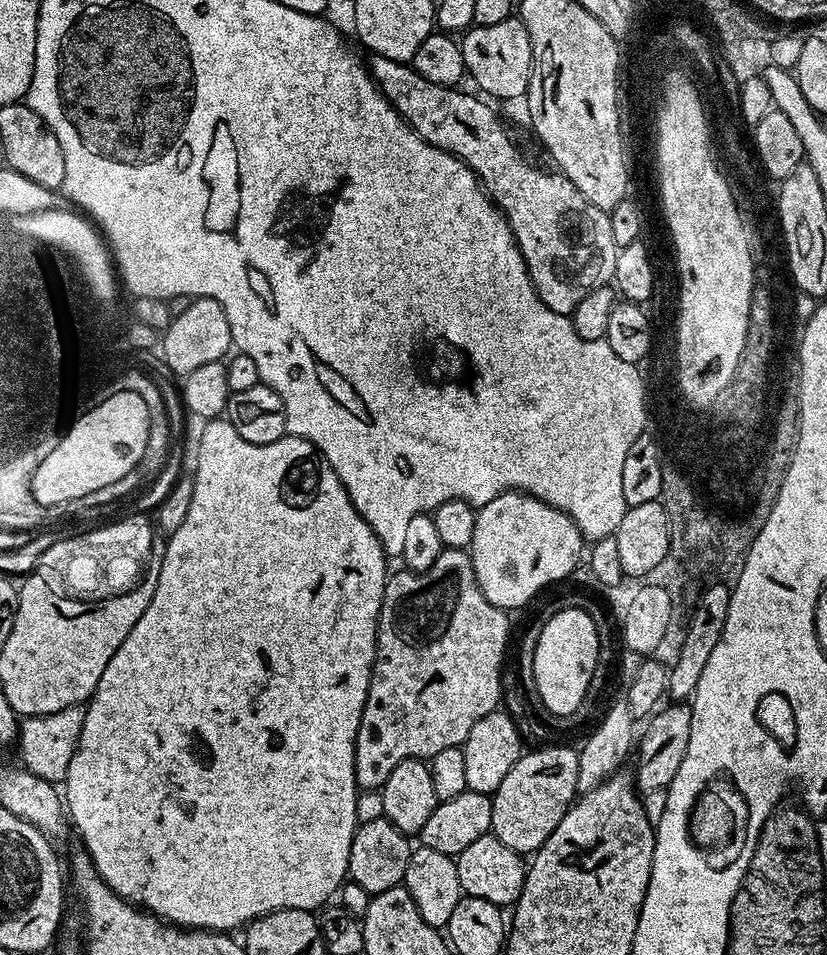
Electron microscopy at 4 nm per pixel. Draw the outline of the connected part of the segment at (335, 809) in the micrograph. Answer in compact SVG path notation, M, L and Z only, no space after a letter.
M217 418L217 419L215 419L215 420L210 420L210 421L207 421L207 423L205 423L205 424L204 424L204 425L203 425L203 427L204 427L204 429L202 429L202 430L201 430L201 432L200 432L200 445L198 445L198 446L197 446L197 448L196 448L196 472L195 472L195 471L194 471L194 475L193 475L193 476L192 476L192 497L191 497L191 498L190 498L190 506L189 506L189 507L188 507L188 509L187 509L187 510L186 510L186 518L185 518L185 519L183 519L183 521L182 521L182 526L178 526L178 530L174 530L174 531L173 531L173 532L171 532L171 534L170 534L170 535L169 535L169 536L168 536L168 537L167 537L167 540L168 540L168 545L167 545L167 544L166 544L166 543L165 543L165 544L164 544L164 545L163 545L163 548L162 548L162 555L161 555L161 558L160 558L160 573L159 573L159 574L158 574L158 586L157 586L157 587L156 587L156 589L155 589L155 590L154 590L154 598L150 598L150 606L146 606L146 610L145 610L145 611L144 611L144 613L143 613L143 614L142 614L142 618L138 618L138 622L134 622L134 630L132 630L132 631L131 631L131 632L130 632L130 634L128 634L128 635L127 635L127 636L126 636L126 642L122 642L122 646L118 646L118 650L117 650L117 651L116 651L116 653L115 653L115 654L114 654L114 658L110 658L110 662L106 662L106 670L102 670L102 678L98 678L98 686L97 686L97 687L96 687L96 689L95 689L95 690L94 690L94 694L93 694L93 695L92 695L92 696L91 696L91 697L90 697L90 699L88 699L88 700L87 700L87 702L86 702L86 722L85 722L85 723L83 723L83 724L82 724L82 734L81 734L81 735L80 735L80 737L79 737L79 738L78 738L78 746L77 746L77 747L76 747L76 749L75 749L75 750L74 750L74 758L70 758L70 766L69 766L69 767L68 767L68 769L67 769L67 770L66 770L66 774L65 774L65 775L64 775L64 779L63 779L63 781L62 781L62 795L63 795L63 797L64 797L64 802L65 802L65 805L66 805L66 811L67 811L67 813L68 813L68 815L69 815L69 817L70 817L70 824L71 824L71 827L72 827L72 828L73 828L73 829L75 829L75 831L76 831L76 828L77 828L77 830L78 830L78 832L79 832L79 834L80 834L80 836L81 836L81 838L82 838L82 839L84 839L84 842L85 842L85 844L86 844L86 845L84 845L84 846L85 846L85 847L86 847L86 851L87 851L87 854L88 854L88 856L89 856L89 858L90 858L90 859L91 859L91 860L92 860L92 864L93 864L93 865L94 865L94 867L96 867L96 874L97 874L97 876L100 876L100 877L101 877L101 879L103 879L103 880L104 880L104 881L105 881L105 883L107 883L107 884L108 884L108 885L109 885L109 887L111 887L111 888L112 888L112 891L113 891L113 892L115 892L115 893L116 893L116 895L117 895L117 896L122 896L122 897L124 897L124 899L125 899L125 900L127 900L127 901L129 901L129 902L131 902L131 903L133 903L133 904L135 904L135 905L137 905L137 906L140 906L140 905L143 905L143 907L144 907L144 908L145 908L145 909L147 909L147 911L149 911L149 912L151 912L151 913L152 913L152 915L153 915L153 916L158 916L158 917L161 917L161 918L170 918L170 920L171 920L171 923L173 923L173 924L175 924L175 925L177 925L177 926L179 926L179 927L182 927L182 928L202 928L202 929L205 929L205 930L207 930L207 931L209 931L209 932L222 932L222 933L225 933L225 934L228 934L228 933L231 933L231 932L232 932L232 931L233 931L233 930L232 930L232 929L231 929L231 928L237 928L237 930L240 930L240 929L243 929L243 928L244 928L244 927L245 927L245 926L247 926L247 925L249 925L249 924L251 924L251 923L252 923L252 921L253 921L253 920L257 920L257 918L259 918L259 917L260 917L260 916L264 916L264 915L265 915L265 914L267 914L267 913L268 913L268 912L277 912L277 911L278 911L278 910L282 910L282 909L283 909L283 908L306 908L306 909L309 909L309 910L320 910L320 909L323 909L323 908L324 908L324 907L325 907L325 905L327 905L327 904L328 904L328 903L329 903L329 901L327 901L327 900L328 900L328 899L330 899L330 898L331 898L331 896L332 896L332 899L333 899L333 897L335 897L335 896L336 896L336 895L337 895L337 893L339 893L339 891L340 891L340 889L341 889L341 887L342 887L342 885L343 885L343 884L344 884L344 883L345 883L345 880L346 880L346 877L347 877L347 874L348 874L348 863L349 863L349 862L350 862L350 842L351 842L351 841L352 841L352 839L353 839L353 838L354 838L354 834L355 834L355 833L356 833L356 829L357 829L357 827L358 827L358 825L357 825L357 822L356 822L356 797L357 797L357 795L358 795L358 789L357 789L357 787L356 787L356 771L355 771L355 770L354 770L354 754L355 754L355 753L356 753L356 735L357 735L357 734L358 734L358 726L359 726L359 725L360 725L360 719L361 719L361 718L362 718L362 710L363 710L363 709L364 709L364 703L365 703L365 702L366 702L366 694L367 694L367 693L368 693L368 683L369 683L369 682L370 682L370 678L371 678L371 677L372 677L372 664L373 664L373 663L374 663L374 662L375 662L375 661L376 661L376 619L378 619L378 617L379 617L379 616L380 616L380 607L381 607L381 606L382 606L382 594L360 594L360 592L384 592L384 586L326 586L326 584L330 584L330 574L328 574L328 572L332 572L332 568L336 568L336 564L334 564L334 562L332 562L332 560L334 560L334 558L330 558L330 556L385 556L385 554L384 554L384 547L382 547L382 545L381 545L381 544L348 544L348 542L352 542L352 540L354 540L354 538L352 538L352 532L350 532L350 530L352 530L352 528L354 528L354 526L356 526L356 524L358 524L358 522L362 522L362 521L364 521L364 519L363 519L363 518L362 518L362 514L354 514L354 510L355 510L355 509L356 509L356 507L355 507L355 506L354 506L354 505L353 505L353 504L352 504L352 505L351 505L351 506L346 506L346 504L344 504L344 500L342 500L342 498L346 498L346 497L347 497L347 496L348 496L348 494L340 494L340 492L341 492L341 491L342 491L342 489L343 489L343 488L344 488L344 484L343 484L343 482L342 482L342 481L340 481L340 479L339 479L339 478L338 478L338 474L337 474L337 473L336 473L336 472L335 472L335 470L333 470L333 468L332 468L332 467L331 467L331 466L330 466L330 465L329 465L329 464L328 464L328 461L327 461L327 460L325 460L325 459L324 459L324 457L323 457L323 456L321 456L321 454L320 454L320 452L319 452L319 450L317 450L317 449L316 449L316 447L315 447L315 446L314 446L314 445L313 445L313 444L311 444L311 443L310 443L310 442L309 442L309 441L308 441L308 440L303 440L303 439L302 439L302 438L301 438L301 436L293 436L293 435L291 435L291 434L285 434L285 435L284 435L284 436L283 436L283 437L282 437L282 438L278 438L278 442L266 442L266 443L265 443L265 444L251 444L251 443L250 443L250 442L246 442L246 438L242 438L242 434L238 434L238 430L234 430L234 426L233 426L233 425L232 425L232 423L230 423L230 422L229 422L229 421L228 421L228 419L227 419L227 418Z

